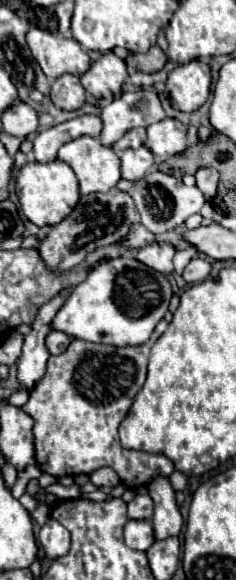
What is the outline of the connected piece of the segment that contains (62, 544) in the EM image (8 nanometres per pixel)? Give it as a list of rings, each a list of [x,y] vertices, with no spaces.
[[[49,519],[39,531],[39,543],[49,559],[59,559],[69,551],[71,537],[61,523],[57,523],[55,519]]]

